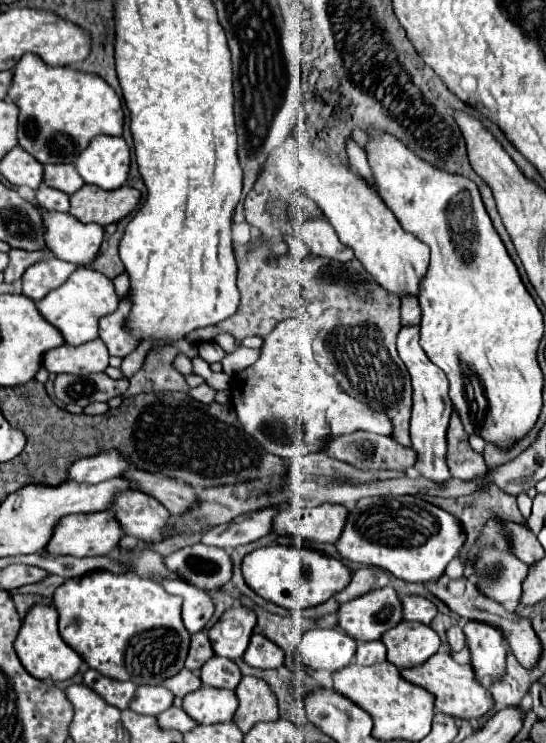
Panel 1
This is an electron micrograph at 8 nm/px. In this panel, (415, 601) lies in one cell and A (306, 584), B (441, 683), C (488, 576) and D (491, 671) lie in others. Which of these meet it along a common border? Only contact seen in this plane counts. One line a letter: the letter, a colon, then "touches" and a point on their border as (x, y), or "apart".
A: apart
B: apart
C: apart
D: apart

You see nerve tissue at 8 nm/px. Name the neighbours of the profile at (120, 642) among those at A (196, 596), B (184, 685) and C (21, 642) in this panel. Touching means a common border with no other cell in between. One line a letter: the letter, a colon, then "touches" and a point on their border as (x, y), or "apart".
A: touches (181, 605)
B: touches (172, 675)
C: touches (62, 637)

